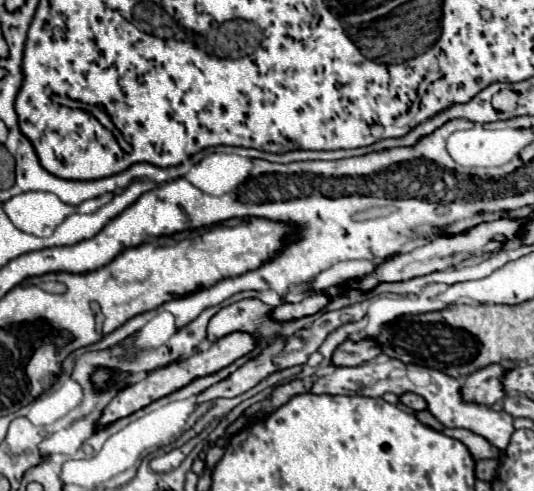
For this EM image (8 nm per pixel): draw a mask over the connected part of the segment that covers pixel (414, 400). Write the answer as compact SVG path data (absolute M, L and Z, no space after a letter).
M406 393L406 395L400 397L400 401L402 401L406 407L414 409L414 411L426 411L426 409L428 409L428 405L424 403L424 399L420 399L420 395L416 395L416 393Z

